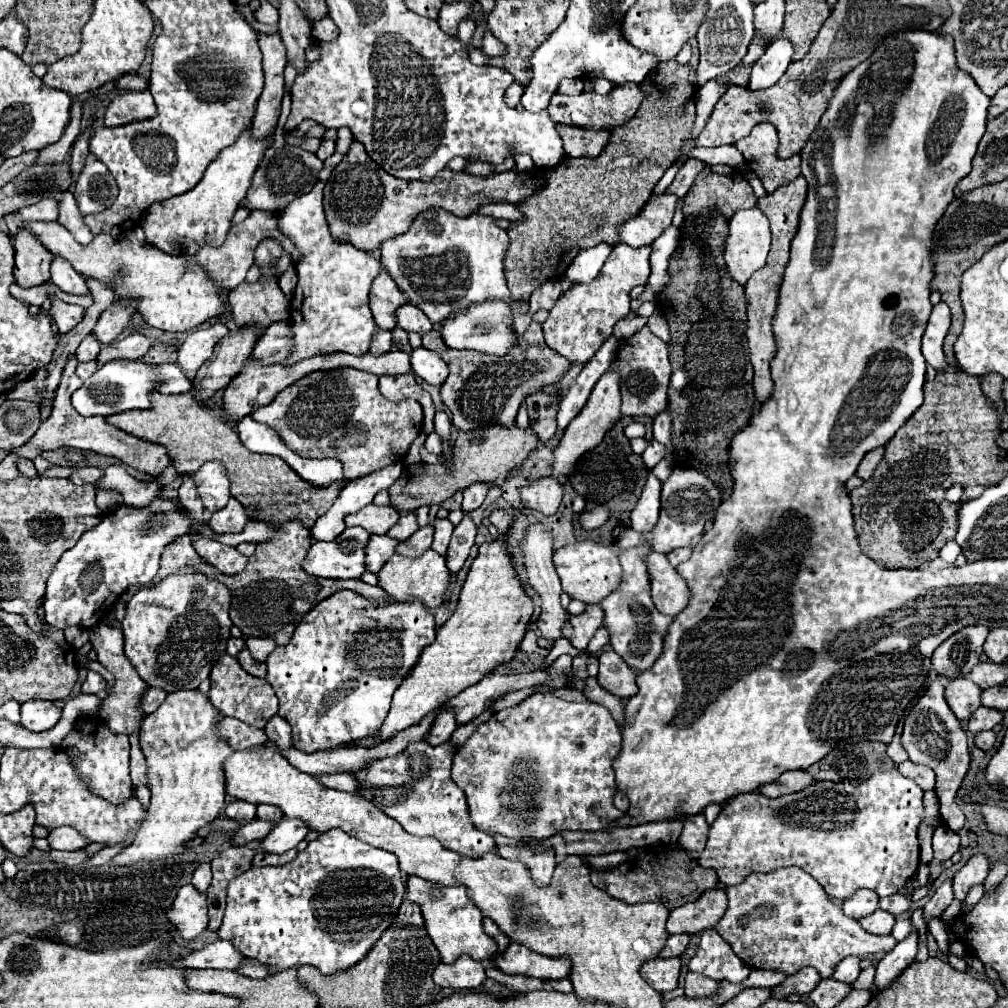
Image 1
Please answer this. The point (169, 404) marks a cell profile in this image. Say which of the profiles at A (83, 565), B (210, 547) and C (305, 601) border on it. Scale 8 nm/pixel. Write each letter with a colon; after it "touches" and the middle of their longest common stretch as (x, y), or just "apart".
A: touches (262, 521)
B: apart
C: touches (294, 520)

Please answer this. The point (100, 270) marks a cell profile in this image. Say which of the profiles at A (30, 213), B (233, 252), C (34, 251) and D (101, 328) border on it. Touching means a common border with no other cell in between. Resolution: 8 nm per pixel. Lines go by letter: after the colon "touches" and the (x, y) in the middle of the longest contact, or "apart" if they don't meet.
A: touches (38, 221)
B: touches (206, 273)
C: touches (38, 238)
D: touches (131, 298)

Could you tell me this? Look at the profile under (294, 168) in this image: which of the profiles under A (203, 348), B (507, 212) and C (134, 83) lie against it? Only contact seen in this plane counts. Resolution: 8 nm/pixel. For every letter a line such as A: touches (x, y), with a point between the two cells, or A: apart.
A: apart
B: apart
C: apart

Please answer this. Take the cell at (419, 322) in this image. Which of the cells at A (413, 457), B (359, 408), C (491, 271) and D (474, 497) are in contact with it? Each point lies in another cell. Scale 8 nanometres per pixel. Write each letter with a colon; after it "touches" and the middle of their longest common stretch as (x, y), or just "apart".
A: apart
B: apart
C: touches (421, 311)
D: apart

